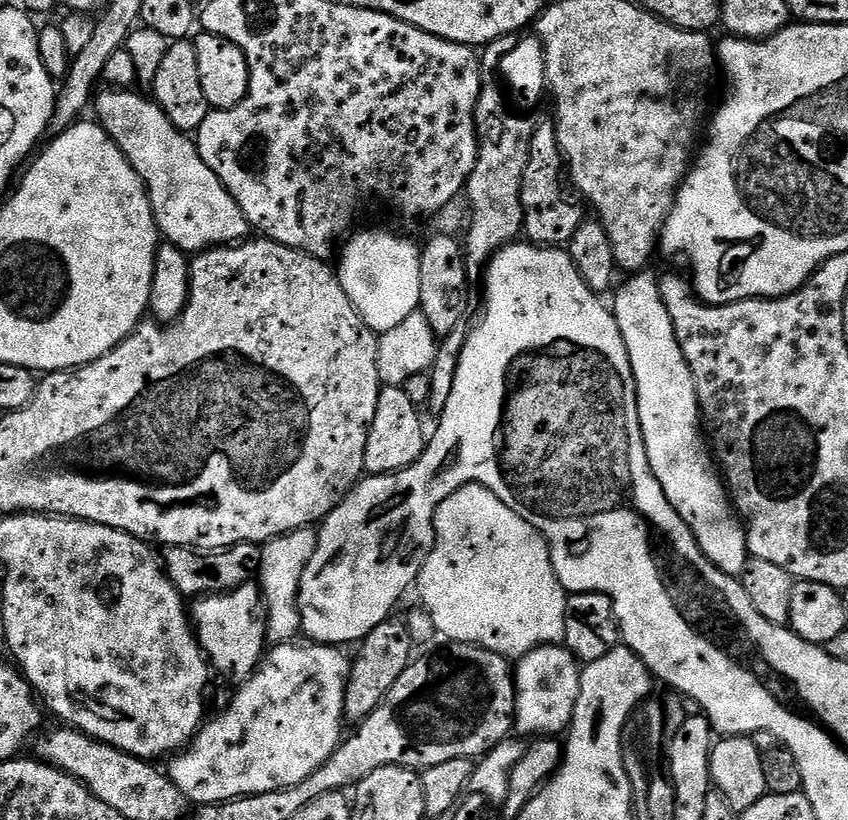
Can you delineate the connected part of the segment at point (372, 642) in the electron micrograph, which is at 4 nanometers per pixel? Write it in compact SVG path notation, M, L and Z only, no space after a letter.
M396 619L383 620L381 624L374 626L374 630L370 630L370 634L366 634L364 640L359 641L355 649L356 657L354 655L351 657L348 669L344 699L345 721L359 722L374 714L374 710L378 710L378 706L384 701L386 694L390 694L398 678L402 678L402 670L406 670L412 663L414 659L412 632L403 619Z

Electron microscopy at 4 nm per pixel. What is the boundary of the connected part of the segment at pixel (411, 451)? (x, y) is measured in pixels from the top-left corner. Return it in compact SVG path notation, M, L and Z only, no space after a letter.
M384 386L380 389L378 410L374 410L374 422L368 427L366 442L365 473L385 476L388 472L401 472L409 468L423 454L426 447L426 432L420 421L421 409L410 402L410 394L402 386Z

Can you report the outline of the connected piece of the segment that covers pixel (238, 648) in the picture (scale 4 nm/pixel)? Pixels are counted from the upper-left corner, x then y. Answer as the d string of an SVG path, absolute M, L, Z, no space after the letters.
M249 582L232 592L225 592L215 596L201 596L191 605L190 619L200 637L200 647L204 649L211 667L228 676L233 676L236 682L243 682L260 667L265 655L268 638L268 610L264 607L264 593L255 583Z

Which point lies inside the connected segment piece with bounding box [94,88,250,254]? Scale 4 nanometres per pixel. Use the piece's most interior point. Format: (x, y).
(193, 210)

